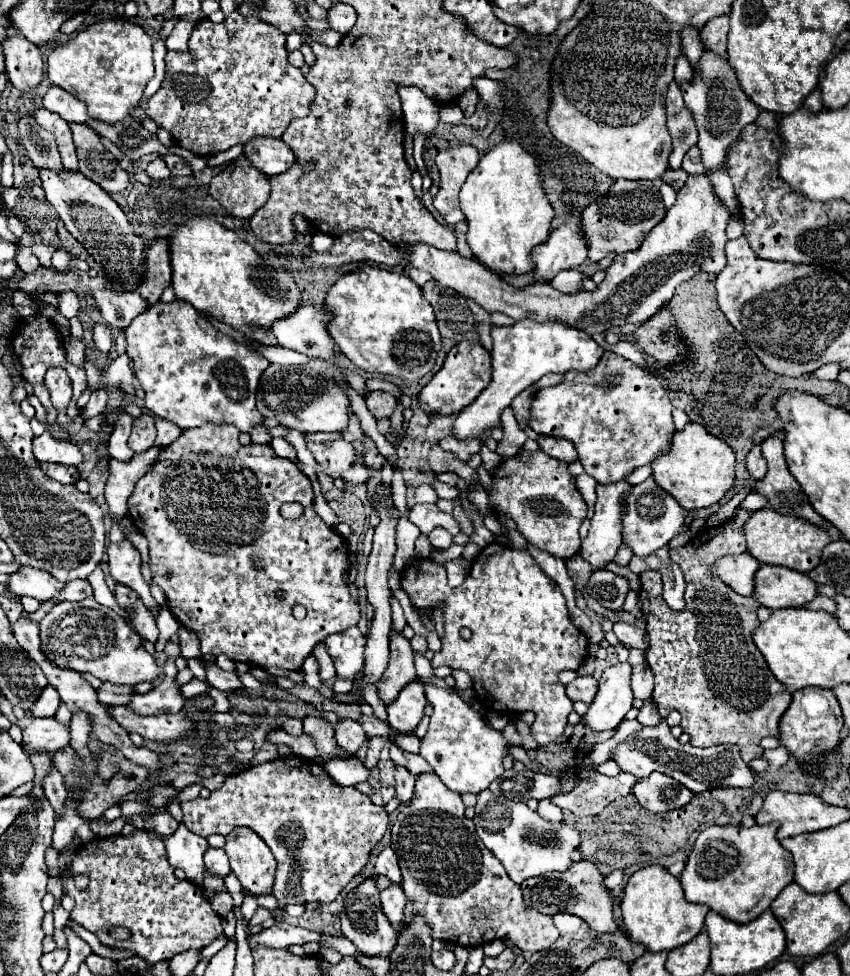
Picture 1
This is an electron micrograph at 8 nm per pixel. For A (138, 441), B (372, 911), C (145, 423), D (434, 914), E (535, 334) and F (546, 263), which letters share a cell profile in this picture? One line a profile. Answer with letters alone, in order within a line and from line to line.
A C
B
D
E
F

